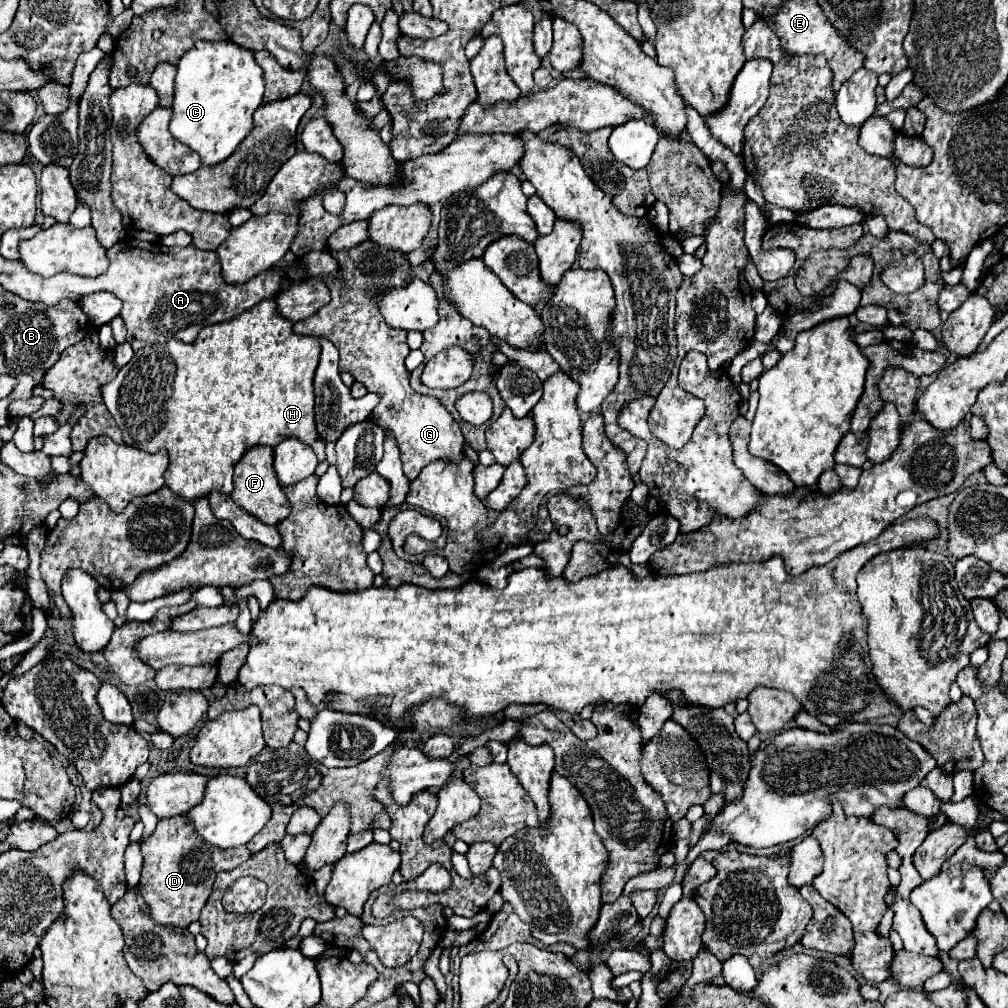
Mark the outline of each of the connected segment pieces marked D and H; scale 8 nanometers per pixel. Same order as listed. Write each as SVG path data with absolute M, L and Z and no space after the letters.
M184 816L158 820L156 830L140 844L140 848L144 856L142 878L138 884L140 894L144 896L146 904L150 906L150 914L158 924L172 924L176 928L188 928L200 918L200 910L212 892L218 872L232 870L252 856L246 846L232 850L208 846L208 842L202 838L196 838L192 822L188 822Z
M266 298L230 322L206 326L192 344L172 338L166 344L140 348L134 352L132 360L120 368L118 376L102 386L102 400L122 430L124 444L144 452L158 452L160 448L168 450L170 466L164 478L174 494L186 500L208 496L212 490L230 494L234 464L256 444L276 446L292 436L308 444L316 452L319 462L326 460L325 447L314 426L312 380L318 358L318 338L292 332L292 322L280 316L274 298Z

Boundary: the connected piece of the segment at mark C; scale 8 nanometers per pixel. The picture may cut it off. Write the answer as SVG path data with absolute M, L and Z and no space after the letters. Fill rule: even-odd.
M196 42L180 60L170 132L176 140L198 152L204 166L216 166L234 154L238 144L254 130L252 114L262 104L264 76L252 50L234 42Z

